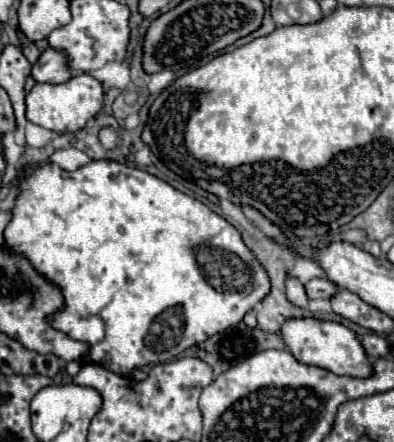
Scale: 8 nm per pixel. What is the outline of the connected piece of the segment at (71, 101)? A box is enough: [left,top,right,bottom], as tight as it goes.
[27,73,103,133]

